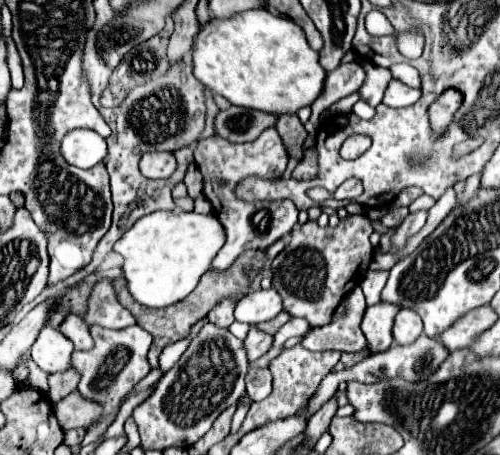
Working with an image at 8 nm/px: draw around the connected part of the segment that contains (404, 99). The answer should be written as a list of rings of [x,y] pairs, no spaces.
[[[392,78],[386,92],[384,92],[384,104],[390,108],[406,108],[412,106],[416,100],[420,98],[420,90],[418,88],[410,88],[404,82]]]

